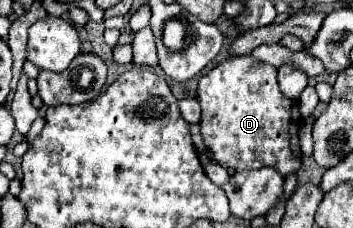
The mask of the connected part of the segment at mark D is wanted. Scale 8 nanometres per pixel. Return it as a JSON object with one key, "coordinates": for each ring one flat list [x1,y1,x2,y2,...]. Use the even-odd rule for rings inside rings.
{"coordinates":[[228,57,198,81,198,103,202,107,202,139,214,157,232,171,274,165,284,177,300,169,298,147,300,111,298,103,282,95,276,69,254,57]]}

